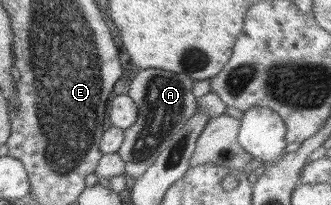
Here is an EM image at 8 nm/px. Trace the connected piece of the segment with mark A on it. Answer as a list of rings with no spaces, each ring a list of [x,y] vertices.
[[[159,68],[141,69],[130,84],[128,95],[137,105],[139,118],[135,124],[124,131],[124,139],[118,150],[125,163],[125,172],[137,179],[143,176],[157,159],[159,152],[166,146],[164,140],[185,126],[185,122],[195,114],[196,100],[191,90],[194,80],[187,74],[177,74]]]

